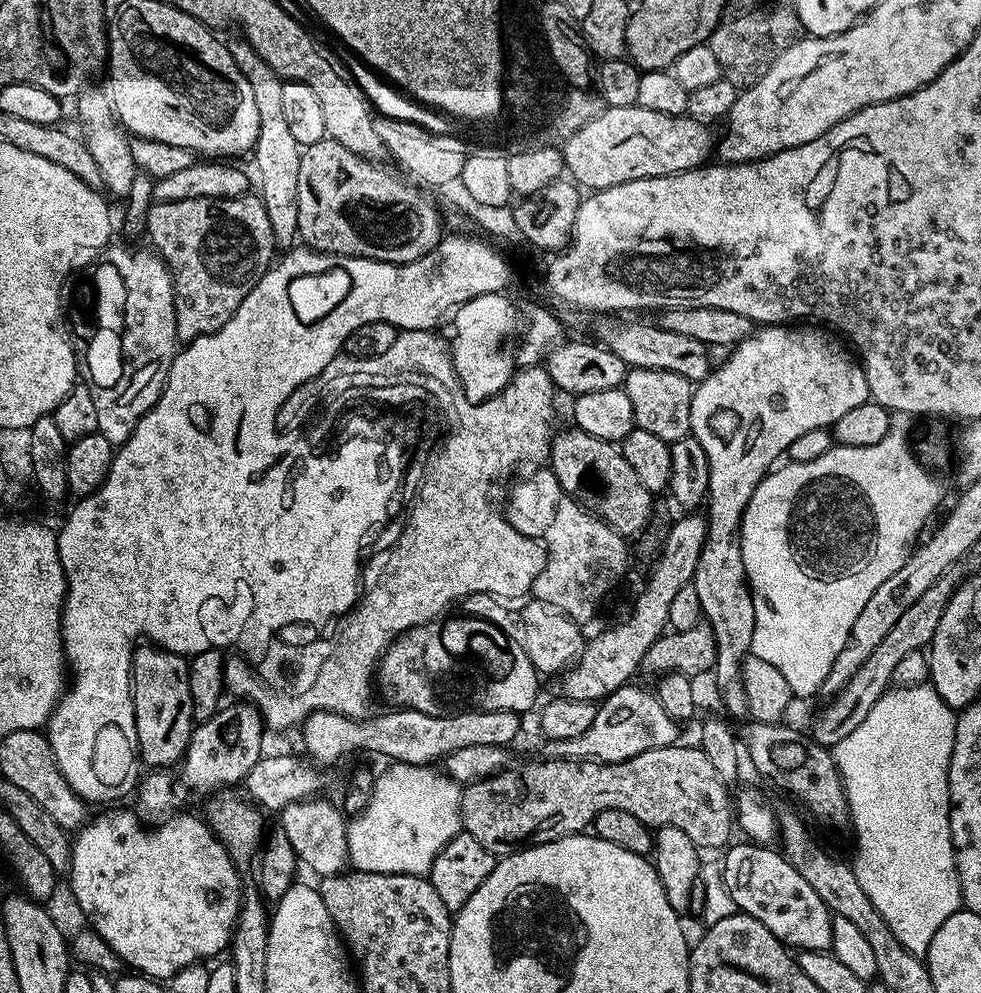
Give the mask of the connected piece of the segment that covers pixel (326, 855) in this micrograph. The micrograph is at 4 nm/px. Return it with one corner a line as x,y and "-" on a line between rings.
309,798
281,808
278,813
278,828
285,832
293,844
297,861
316,871
317,877
333,876
345,871
348,864
348,825
346,816
339,807
328,800

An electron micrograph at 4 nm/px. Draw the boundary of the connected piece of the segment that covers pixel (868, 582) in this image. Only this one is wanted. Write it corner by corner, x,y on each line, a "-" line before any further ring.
898,412
891,417
889,432
880,442
878,442
877,445
864,446
863,448
834,446
822,458
814,458
814,462
802,462
801,464
793,464
791,462
785,463
785,468
777,467
775,470
769,471
768,475
765,476
764,481
756,487
754,494
748,500
748,506
744,511
744,518
740,523
740,541
742,542
742,562
744,563
746,574
748,575
748,587
752,590
752,601
754,602
754,622
756,625
754,626
751,655
763,658
766,662
770,662
770,666
774,666
779,670
779,672
782,673
782,678
786,678
786,682
790,686
793,697
800,698
800,696
812,696
814,694
817,695
817,693
820,692
820,687
826,678
826,674
830,674
830,668
834,666
834,660
838,658
842,646
846,646
848,635
854,626
854,618
858,618
858,614
862,614
862,606
866,606
866,602
870,602
870,594
874,594
874,590
878,590
878,586
882,582
886,582
886,578
890,578
890,574
894,574
894,570
898,570
898,566
902,566
902,562
906,562
908,553
912,551
914,545
917,543
918,538
916,538
916,535
920,532
920,520
926,519
928,512
934,511
936,503
940,500
939,482
931,476
933,473
918,459
917,453
913,451
913,445
912,448
908,444
904,445
904,435
908,432
908,423
910,423
908,413

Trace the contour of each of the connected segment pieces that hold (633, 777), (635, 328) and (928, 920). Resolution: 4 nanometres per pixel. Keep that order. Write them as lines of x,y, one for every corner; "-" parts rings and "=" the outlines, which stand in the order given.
677,742
665,748
646,750
634,758
613,764
604,764
601,760
559,758
513,763
493,776
473,781
461,791
460,823
463,831
478,838
478,842
482,842
482,846
486,846
486,850
490,850
497,858
509,856
529,842
545,844
563,836
583,833
591,825
592,819
602,814
602,810
626,810
626,814
634,814
638,822
653,830
678,826
678,830
686,830
690,842
694,842
697,848
723,849
733,839
732,828
734,832
734,800
731,795
728,797
729,785
718,774
718,770
714,770
714,762
706,758
699,746
683,748
682,745
=
608,318
604,325
597,330
595,339
609,348
622,362
626,362
629,368
649,368
650,370
670,370
670,374
682,374
682,378
699,382
708,377
714,367
713,353
709,345
697,342
694,338
686,338
686,334
674,334
674,330
662,330
659,323
652,324
615,324
615,319
=
931,683
893,687
874,702
874,710
866,714
866,722
831,749
848,799
850,828
856,831
856,857
850,860
852,869
862,890
866,890
866,898
874,902
874,910
878,910
886,926
894,930
894,938
898,938
910,954
921,958
927,957
938,926
962,908
948,813
948,767
956,717
957,713

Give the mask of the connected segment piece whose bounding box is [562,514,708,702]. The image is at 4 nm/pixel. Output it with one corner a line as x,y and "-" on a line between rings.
684,514
684,517
673,519
670,534
666,534
666,546
662,546
662,554
657,558
656,563
651,565
648,581
644,584
644,589
636,596
636,601
632,604
632,613
625,618
621,624
616,624
613,628
608,628
605,632
600,632
596,637
589,639
584,645
584,650
580,654
580,659
563,673
564,688
563,695
570,700
591,700
599,702
604,697
610,695
614,690
625,687
628,680
637,671
641,671
646,650
654,646
658,637
665,635
670,618
670,602
677,596
678,590
682,586
692,583
694,574
698,570
698,558
702,558
702,546
706,542
706,532
708,530
708,517
704,514

